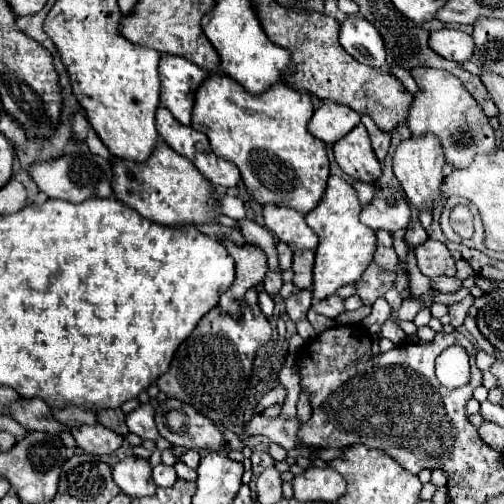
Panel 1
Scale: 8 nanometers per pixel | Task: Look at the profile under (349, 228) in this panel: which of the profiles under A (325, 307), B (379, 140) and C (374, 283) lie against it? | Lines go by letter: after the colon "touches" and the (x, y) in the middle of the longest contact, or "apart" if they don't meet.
A: touches (324, 298)
B: apart
C: touches (364, 271)

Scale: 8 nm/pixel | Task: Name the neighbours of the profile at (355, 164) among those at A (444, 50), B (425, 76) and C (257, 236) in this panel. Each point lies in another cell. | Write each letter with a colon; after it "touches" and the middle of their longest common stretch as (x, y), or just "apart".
A: apart
B: apart
C: apart

